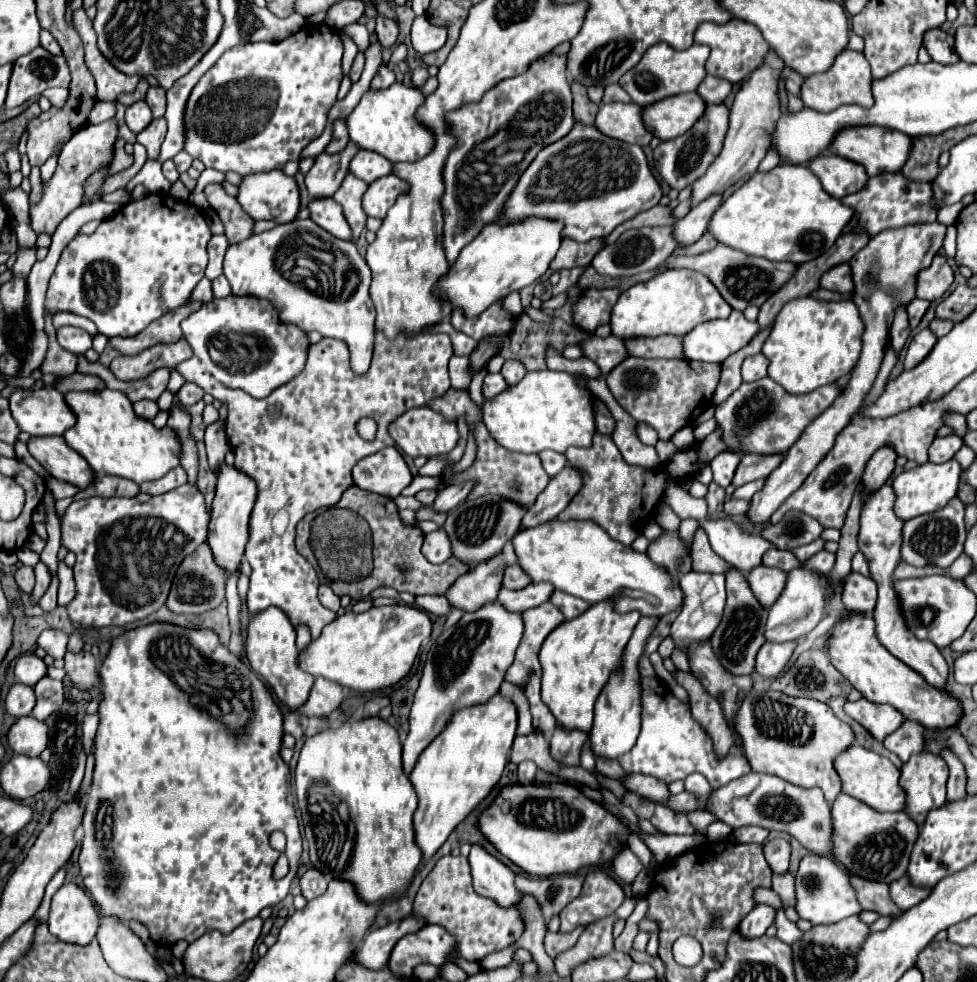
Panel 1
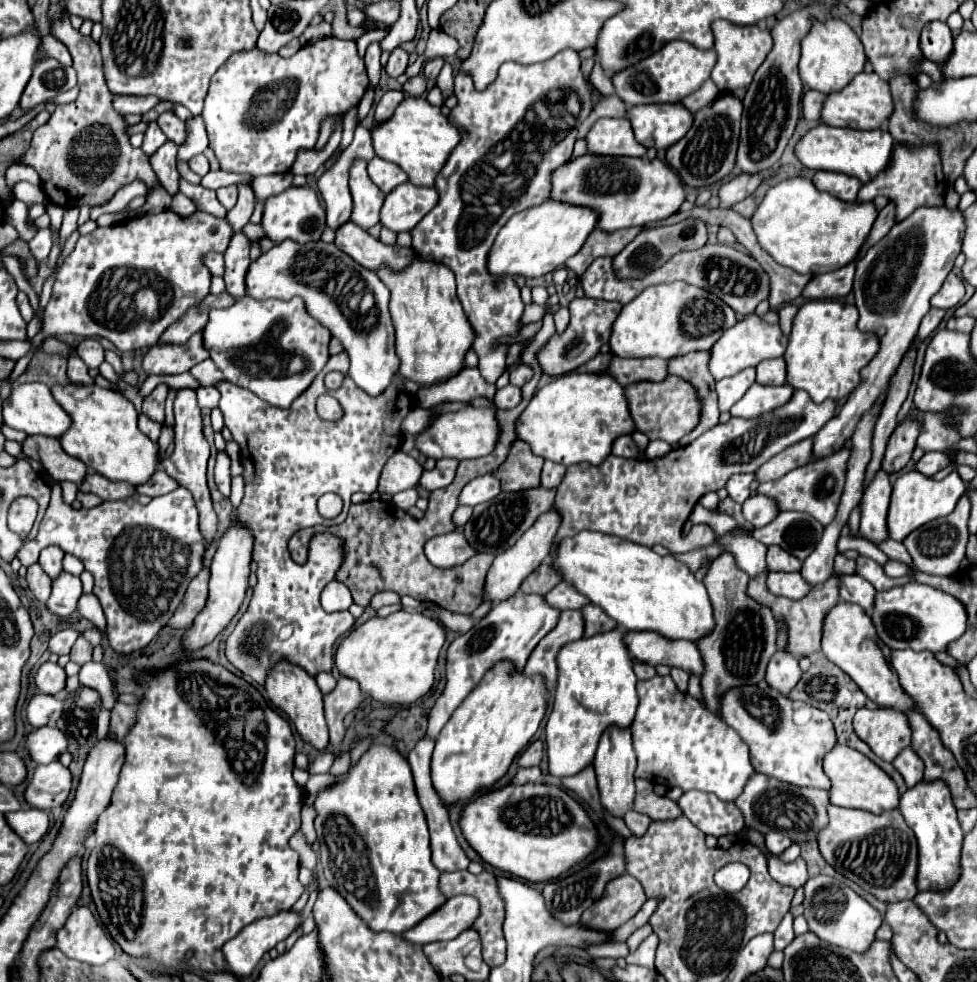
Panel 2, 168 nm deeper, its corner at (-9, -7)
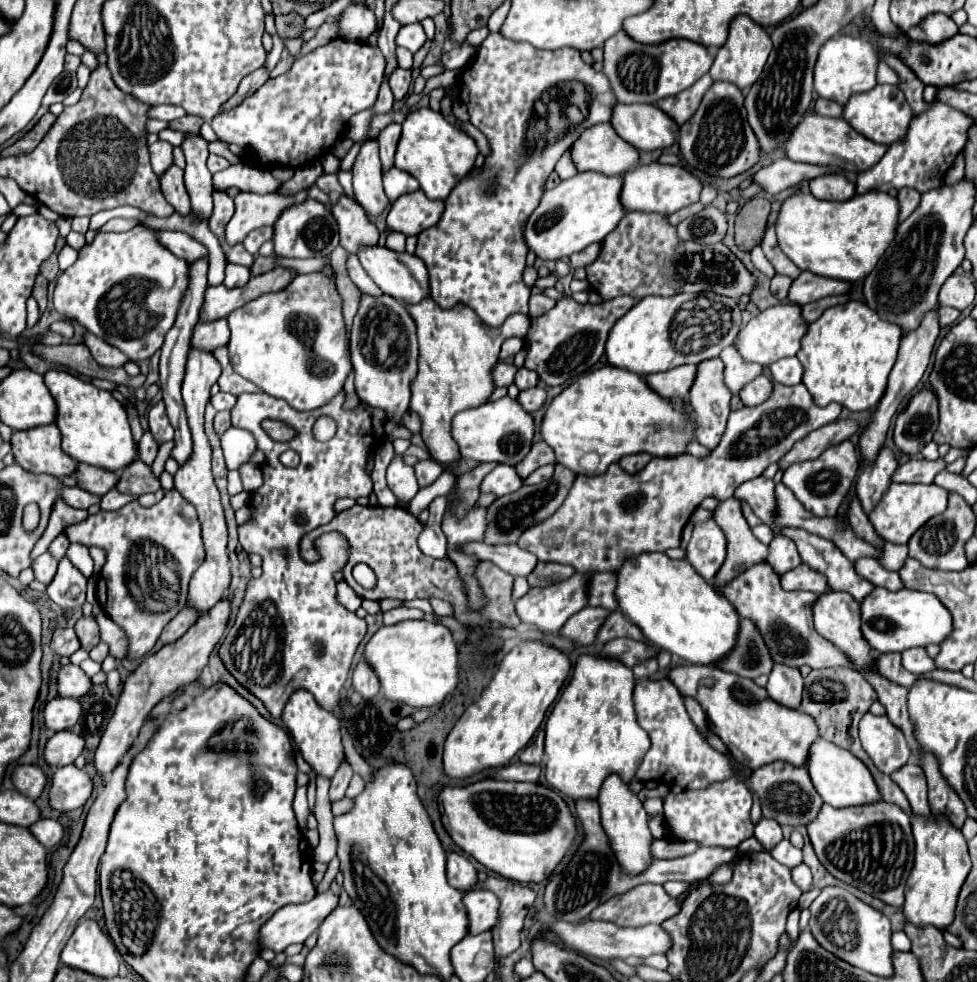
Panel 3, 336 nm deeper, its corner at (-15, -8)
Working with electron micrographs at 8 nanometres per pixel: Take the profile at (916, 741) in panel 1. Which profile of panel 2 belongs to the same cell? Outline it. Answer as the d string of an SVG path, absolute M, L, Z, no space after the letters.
M907 747L895 761L893 767L903 775L907 787L915 787L921 779L923 779L923 763L921 759L917 759L917 755L913 753L911 747Z

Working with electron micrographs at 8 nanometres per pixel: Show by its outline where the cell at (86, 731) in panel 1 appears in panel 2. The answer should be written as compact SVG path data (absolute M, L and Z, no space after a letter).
M85 663L81 667L79 673L79 681L87 687L93 687L99 691L99 695L103 697L103 707L111 709L115 699L113 699L113 689L111 689L111 679L109 677L106 666L103 663Z

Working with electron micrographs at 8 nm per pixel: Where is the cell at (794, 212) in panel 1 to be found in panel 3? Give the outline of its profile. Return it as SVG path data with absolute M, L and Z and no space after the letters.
M793 192L787 196L781 204L781 210L775 220L775 232L777 232L777 242L779 248L783 250L785 256L795 262L801 270L811 270L819 276L825 278L837 278L845 282L857 282L867 276L885 252L887 244L895 236L897 228L897 214L899 214L899 204L897 198L891 198L885 192L867 192L867 194L857 194L851 200L845 202L829 202L829 200L819 200L811 192Z

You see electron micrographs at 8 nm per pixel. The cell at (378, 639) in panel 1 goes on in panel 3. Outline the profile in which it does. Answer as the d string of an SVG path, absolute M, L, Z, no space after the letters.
M403 620L393 626L381 626L365 644L363 660L371 666L381 682L381 692L387 700L403 702L413 708L439 704L457 684L457 646L449 628L427 620Z

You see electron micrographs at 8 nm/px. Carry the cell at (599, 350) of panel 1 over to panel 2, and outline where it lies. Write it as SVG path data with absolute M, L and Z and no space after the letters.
M613 357L609 373L621 383L621 385L631 385L639 381L661 381L667 371L667 361L659 357L649 357L649 359L619 359Z

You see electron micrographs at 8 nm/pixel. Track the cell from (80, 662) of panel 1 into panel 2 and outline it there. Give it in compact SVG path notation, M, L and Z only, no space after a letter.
M79 633L77 641L75 641L73 649L71 649L71 661L75 661L75 663L81 663L81 665L83 665L83 663L91 661L91 651L93 651L91 643L83 637L83 633Z

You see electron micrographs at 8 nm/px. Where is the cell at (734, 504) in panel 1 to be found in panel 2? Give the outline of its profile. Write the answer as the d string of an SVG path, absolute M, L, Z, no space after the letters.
M755 493L743 503L743 515L751 523L751 527L765 527L779 515L779 511L775 499Z

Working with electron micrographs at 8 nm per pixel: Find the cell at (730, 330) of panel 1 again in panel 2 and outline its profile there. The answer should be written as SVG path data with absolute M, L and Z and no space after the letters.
M769 309L765 315L751 313L749 317L737 321L729 331L725 331L723 337L711 349L711 361L709 361L711 375L715 377L715 381L719 381L723 377L733 377L747 367L757 367L765 359L781 357L787 349L789 343L787 339L789 337L783 335L779 327L779 313L775 309Z

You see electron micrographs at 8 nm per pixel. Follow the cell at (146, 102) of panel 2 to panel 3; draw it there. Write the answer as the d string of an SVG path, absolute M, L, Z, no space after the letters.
M165 104L165 106L151 106L151 108L149 108L149 112L147 112L147 116L169 122L169 120L175 120L175 118L185 116L185 112L183 112L183 108L179 108L179 106Z

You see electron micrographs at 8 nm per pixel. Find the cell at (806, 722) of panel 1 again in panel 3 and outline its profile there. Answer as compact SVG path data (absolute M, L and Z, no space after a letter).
M687 664L673 668L669 680L679 688L681 696L693 696L701 702L711 730L725 742L731 756L749 770L757 770L775 760L803 766L807 762L807 750L819 740L819 726L813 716L785 708L749 678L723 672L715 666Z

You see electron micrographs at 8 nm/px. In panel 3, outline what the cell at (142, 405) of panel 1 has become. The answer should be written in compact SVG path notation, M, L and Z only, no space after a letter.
M145 430L145 432L143 432L143 438L139 440L139 458L141 458L145 464L153 464L155 456L157 456L157 448L159 448L159 444L157 444L157 440L153 438L151 430Z

